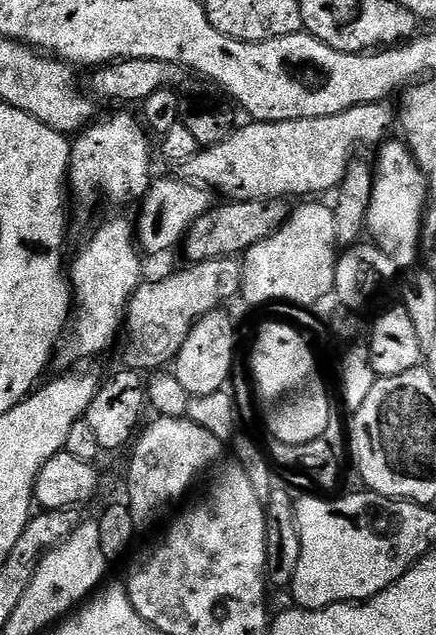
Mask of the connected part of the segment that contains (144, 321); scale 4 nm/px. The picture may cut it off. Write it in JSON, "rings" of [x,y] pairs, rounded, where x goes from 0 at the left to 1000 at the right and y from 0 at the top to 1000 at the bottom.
{"rings":[[[502,405],[424,419],[424,424],[413,424],[369,443],[333,441],[296,469],[280,507],[282,573],[291,580],[367,584],[392,576],[445,509],[472,494],[502,488],[511,474],[523,474],[539,461],[544,466],[553,460],[555,424],[534,406]]]}

